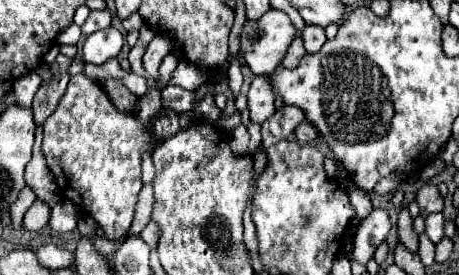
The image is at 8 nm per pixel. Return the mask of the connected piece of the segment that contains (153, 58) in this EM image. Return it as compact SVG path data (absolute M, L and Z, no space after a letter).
M157 33L153 37L153 41L149 43L145 55L143 55L143 65L147 71L147 77L157 77L157 69L161 59L173 49L173 41L171 37L163 37L163 33Z

